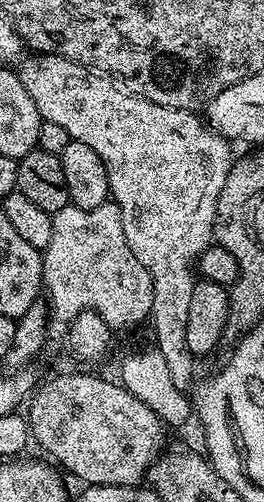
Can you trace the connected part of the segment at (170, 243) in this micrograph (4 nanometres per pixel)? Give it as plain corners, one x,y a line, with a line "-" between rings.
40,52
32,57
36,58
25,57
19,63
18,73
22,84
26,84
26,92
30,92
30,100
34,100
43,121
66,128
69,139
89,145
105,165
108,193
122,212
122,232
126,232
126,244
130,244
130,252
134,252
138,264
142,264
142,268
146,268
152,277
154,300
150,323
156,338
155,349
164,357
176,388
189,391
196,378
196,358
186,345
190,296
198,281
196,269
202,252
214,242
218,196
234,161
233,147
228,139
217,134
207,121
202,120
201,115
199,118
199,113
154,104
148,98
129,92
111,77
79,62
71,62
60,54

